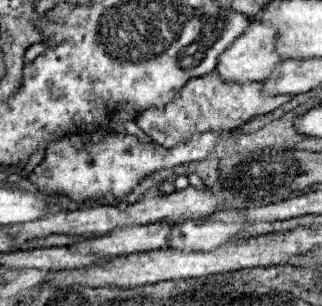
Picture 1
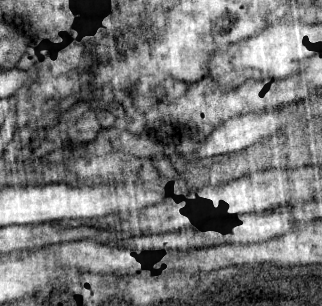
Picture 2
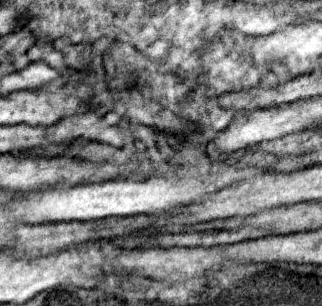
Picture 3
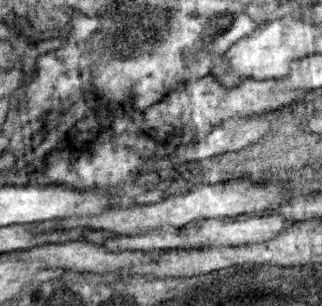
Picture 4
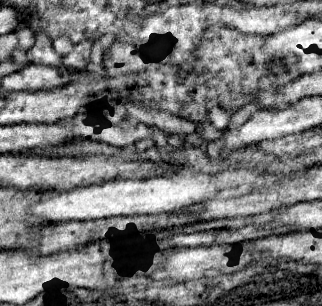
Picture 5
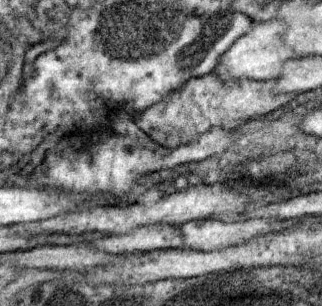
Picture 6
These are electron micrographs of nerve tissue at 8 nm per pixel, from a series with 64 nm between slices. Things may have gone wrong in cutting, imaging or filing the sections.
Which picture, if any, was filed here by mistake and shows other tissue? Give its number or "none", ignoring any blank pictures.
none

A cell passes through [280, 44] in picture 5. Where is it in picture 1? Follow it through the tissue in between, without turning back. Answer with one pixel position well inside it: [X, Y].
[250, 58]

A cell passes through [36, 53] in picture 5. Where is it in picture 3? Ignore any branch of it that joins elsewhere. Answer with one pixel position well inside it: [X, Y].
[55, 59]

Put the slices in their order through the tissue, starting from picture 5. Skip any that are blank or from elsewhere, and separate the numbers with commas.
5, 3, 2, 4, 6, 1

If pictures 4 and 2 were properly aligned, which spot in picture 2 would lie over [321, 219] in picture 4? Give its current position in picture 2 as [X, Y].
[321, 219]

